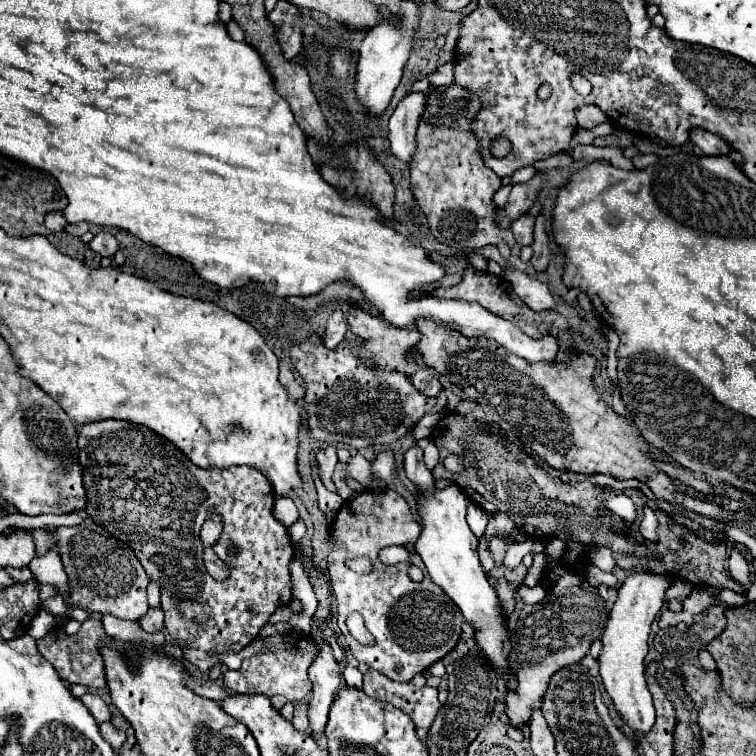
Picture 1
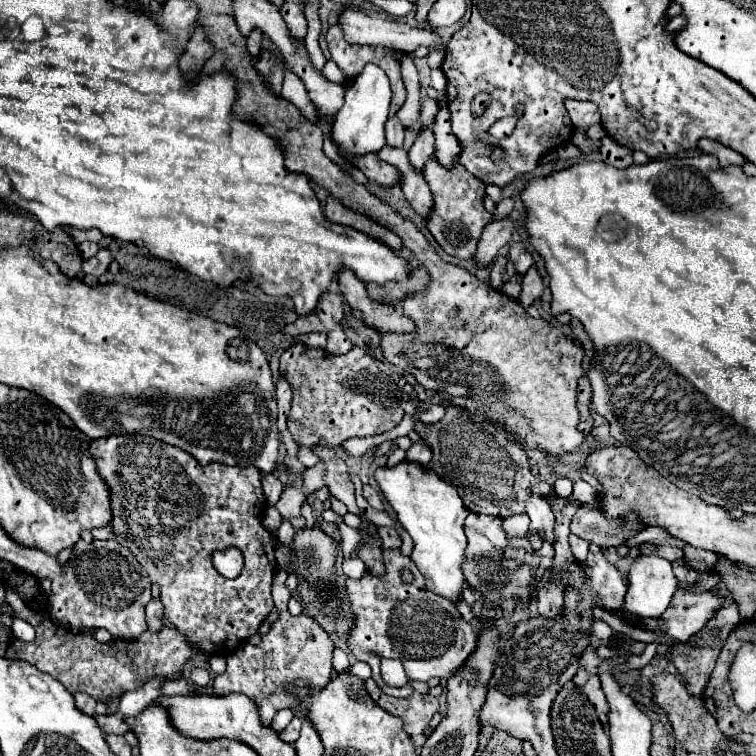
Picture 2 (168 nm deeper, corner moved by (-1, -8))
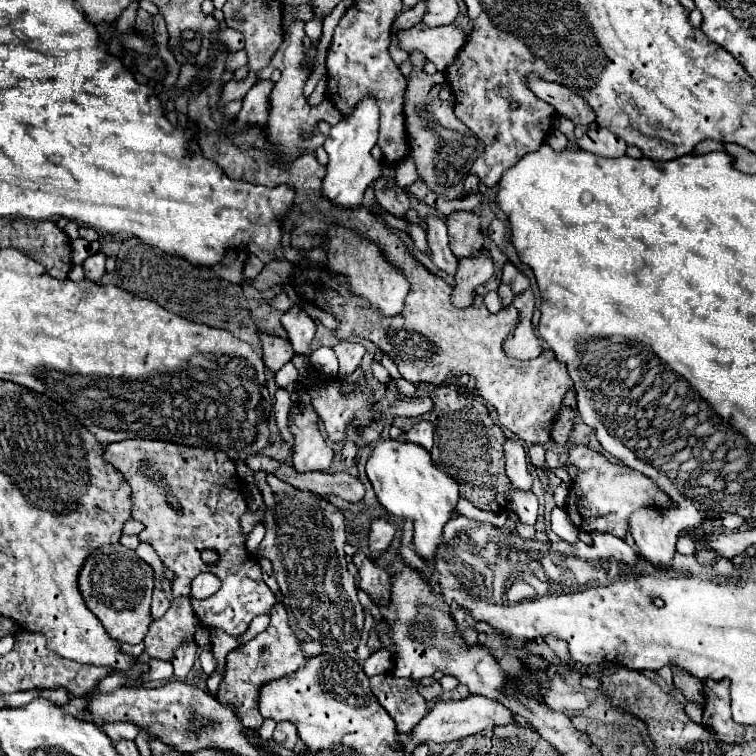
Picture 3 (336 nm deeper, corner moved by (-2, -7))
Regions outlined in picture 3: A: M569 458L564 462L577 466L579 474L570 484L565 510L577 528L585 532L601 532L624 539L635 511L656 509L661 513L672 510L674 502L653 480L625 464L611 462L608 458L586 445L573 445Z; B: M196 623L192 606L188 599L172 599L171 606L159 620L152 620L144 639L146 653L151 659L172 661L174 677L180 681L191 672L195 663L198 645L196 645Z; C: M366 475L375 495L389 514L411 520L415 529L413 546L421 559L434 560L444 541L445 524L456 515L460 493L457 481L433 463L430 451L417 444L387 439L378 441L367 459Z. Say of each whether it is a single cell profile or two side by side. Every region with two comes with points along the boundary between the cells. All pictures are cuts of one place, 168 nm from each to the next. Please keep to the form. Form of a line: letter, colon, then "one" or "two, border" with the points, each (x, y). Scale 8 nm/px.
A: one
B: two, border (195, 643), (180, 646), (175, 651), (172, 660)
C: one

